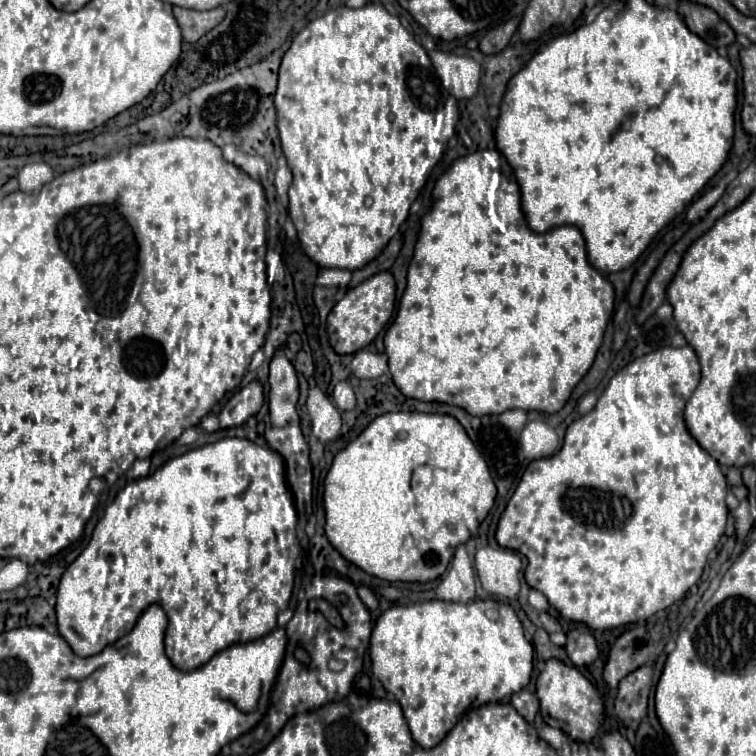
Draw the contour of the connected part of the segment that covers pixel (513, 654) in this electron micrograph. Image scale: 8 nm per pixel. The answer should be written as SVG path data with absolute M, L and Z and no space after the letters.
M430 600L414 606L392 606L386 610L372 630L370 660L374 676L402 706L412 738L422 748L434 748L466 714L466 710L490 702L502 702L506 696L526 688L532 676L534 648L526 640L524 628L508 604L496 600L476 600L472 604Z

